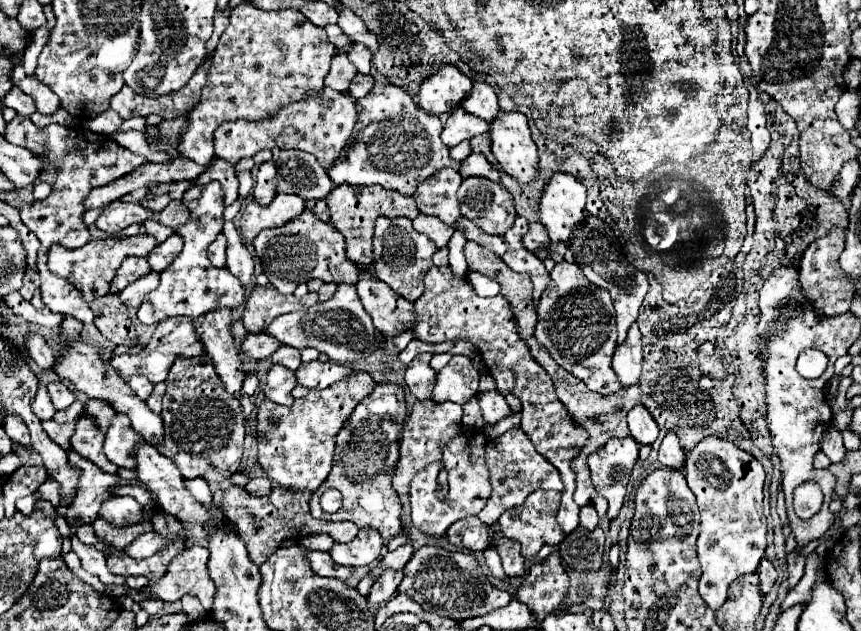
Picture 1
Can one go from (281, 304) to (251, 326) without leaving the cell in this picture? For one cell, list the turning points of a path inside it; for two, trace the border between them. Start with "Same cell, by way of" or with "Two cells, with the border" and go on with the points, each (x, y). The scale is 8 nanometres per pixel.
Same cell, by way of (264, 314)

